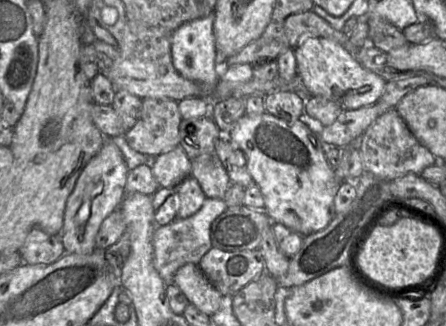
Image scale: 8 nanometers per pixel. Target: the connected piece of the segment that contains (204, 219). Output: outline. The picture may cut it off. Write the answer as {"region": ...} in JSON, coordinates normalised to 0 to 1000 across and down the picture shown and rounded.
{"region":[[[462,604],[453,635],[430,663],[392,672],[374,690],[350,696],[343,724],[345,816],[374,874],[388,871],[395,831],[410,813],[446,813],[453,788],[478,758],[473,690],[509,641],[500,610]]]}

